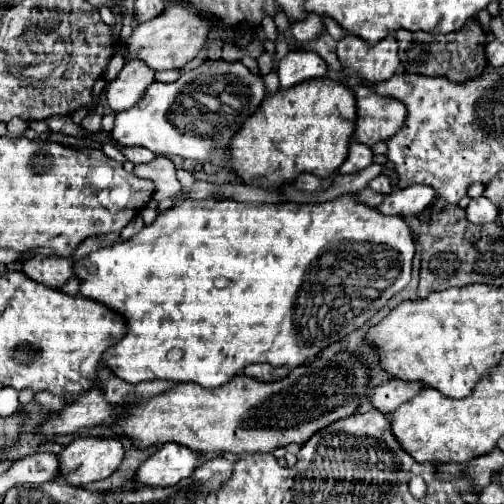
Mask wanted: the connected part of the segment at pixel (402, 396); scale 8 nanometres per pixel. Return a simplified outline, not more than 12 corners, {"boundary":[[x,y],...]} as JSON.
{"boundary":[[392,378],[372,388],[376,410],[388,414],[424,386]]}

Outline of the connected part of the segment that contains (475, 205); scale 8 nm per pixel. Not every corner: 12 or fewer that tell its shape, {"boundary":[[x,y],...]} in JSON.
{"boundary":[[484,196],[466,208],[472,222],[496,222],[498,206]]}

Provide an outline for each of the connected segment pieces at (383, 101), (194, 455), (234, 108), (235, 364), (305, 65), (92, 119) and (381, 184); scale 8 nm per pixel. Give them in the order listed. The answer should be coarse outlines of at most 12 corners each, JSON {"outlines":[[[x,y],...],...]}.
{"outlines":[[[352,86],[356,140],[374,146],[406,122],[406,106],[370,86]],[[164,444],[138,468],[144,486],[188,478],[200,452]],[[206,60],[116,116],[120,146],[208,162],[260,108],[262,74]],[[184,200],[74,262],[130,384],[296,368],[410,284],[402,216]],[[288,52],[278,62],[282,88],[326,76],[316,52]],[[88,114],[82,120],[82,128],[100,132],[102,116]],[[384,174],[370,182],[370,188],[380,194],[390,194],[390,180]]]}

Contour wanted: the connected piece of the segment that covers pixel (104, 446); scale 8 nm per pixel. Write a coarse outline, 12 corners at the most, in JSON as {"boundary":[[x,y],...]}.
{"boundary":[[88,436],[58,458],[64,480],[82,486],[124,460],[120,438]]}

